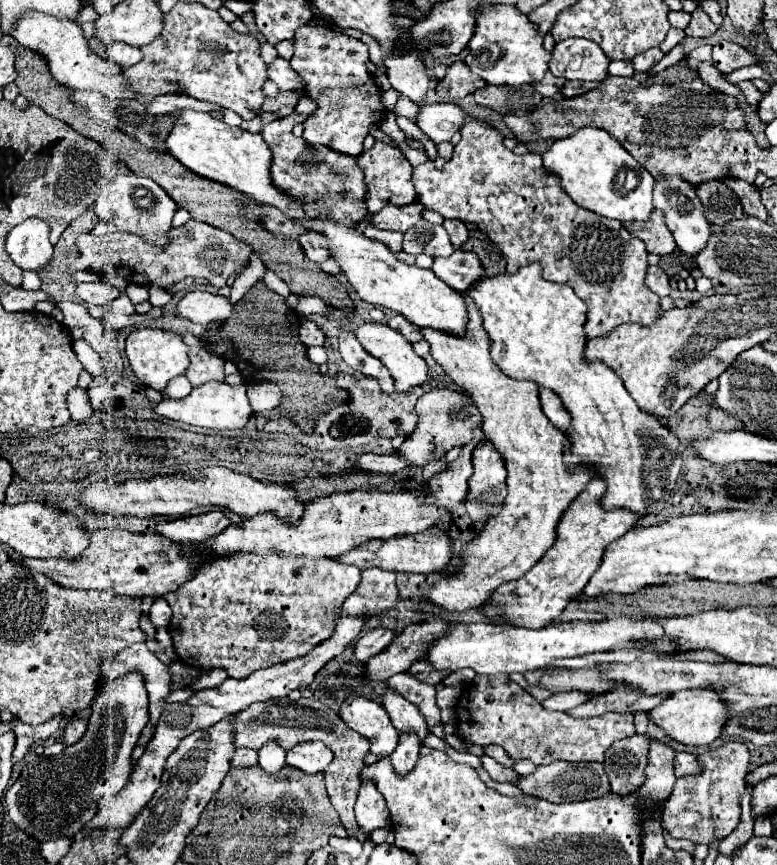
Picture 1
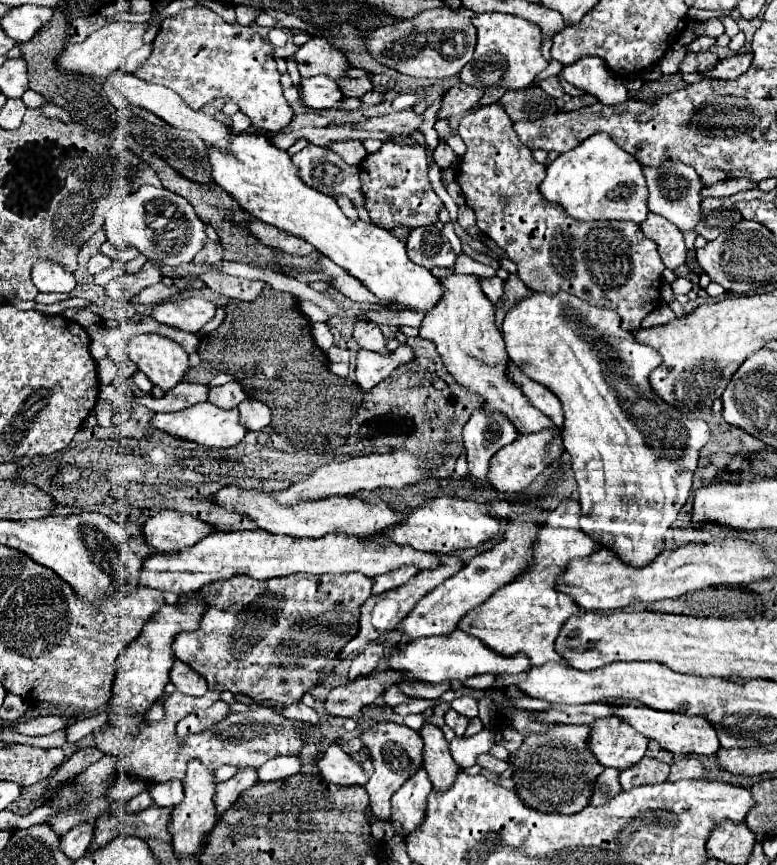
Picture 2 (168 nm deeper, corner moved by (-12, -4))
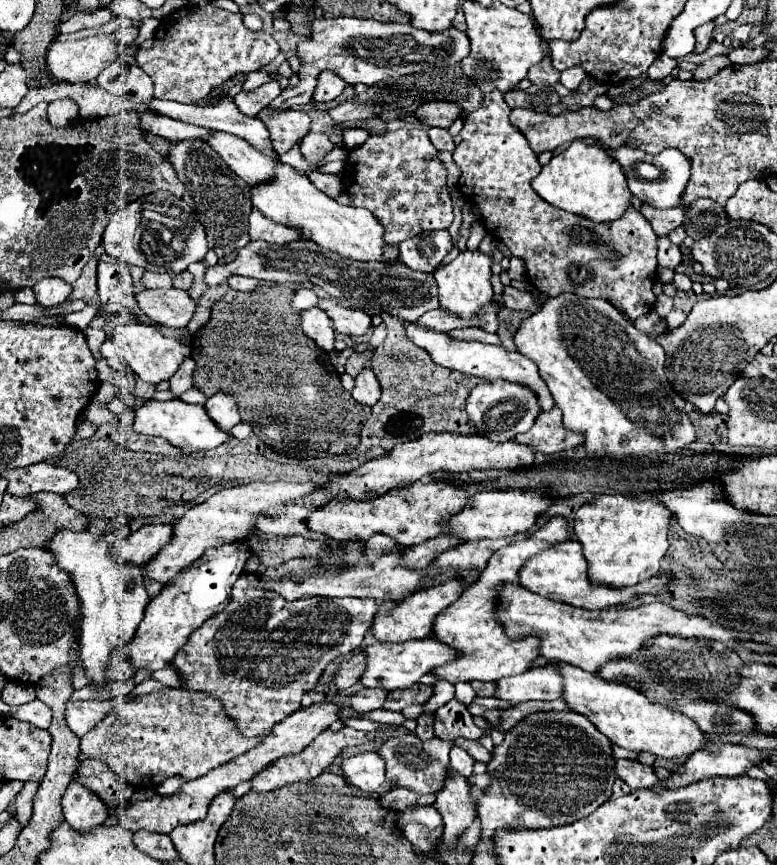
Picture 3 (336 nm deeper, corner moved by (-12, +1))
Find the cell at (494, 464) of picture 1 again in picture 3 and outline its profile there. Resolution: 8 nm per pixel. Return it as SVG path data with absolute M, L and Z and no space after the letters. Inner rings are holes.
M555 405L551 411L541 411L539 417L535 419L535 425L527 433L517 435L515 441L527 443L529 447L541 453L547 453L547 451L559 453L581 445L583 435L575 435L573 431L567 431L563 427L563 415Z

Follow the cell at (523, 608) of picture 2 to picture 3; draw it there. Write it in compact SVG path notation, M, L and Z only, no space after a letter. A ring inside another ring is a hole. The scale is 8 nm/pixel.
M553 517L547 521L545 527L541 527L537 533L525 539L515 539L513 543L501 547L495 551L495 555L489 559L489 565L483 569L477 583L473 583L467 591L461 593L461 597L451 603L451 607L443 609L433 623L433 635L441 643L447 643L451 649L455 649L459 655L455 661L437 667L431 671L437 679L449 681L449 683L469 683L469 681L497 681L507 675L519 675L529 669L535 657L539 657L539 639L527 637L521 641L513 641L505 635L505 631L499 627L495 617L495 605L497 605L497 587L501 581L517 583L517 573L523 567L525 559L537 555L541 549L553 547L557 543L563 543L569 539L569 527L563 517Z

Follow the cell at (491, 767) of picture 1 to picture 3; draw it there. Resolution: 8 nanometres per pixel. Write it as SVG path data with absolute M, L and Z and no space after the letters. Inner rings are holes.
M457 739L455 741L455 745L459 745L459 747L463 747L473 759L477 759L477 761L483 761L483 763L489 763L489 759L491 759L491 753L479 743L479 741L471 741L471 739Z

